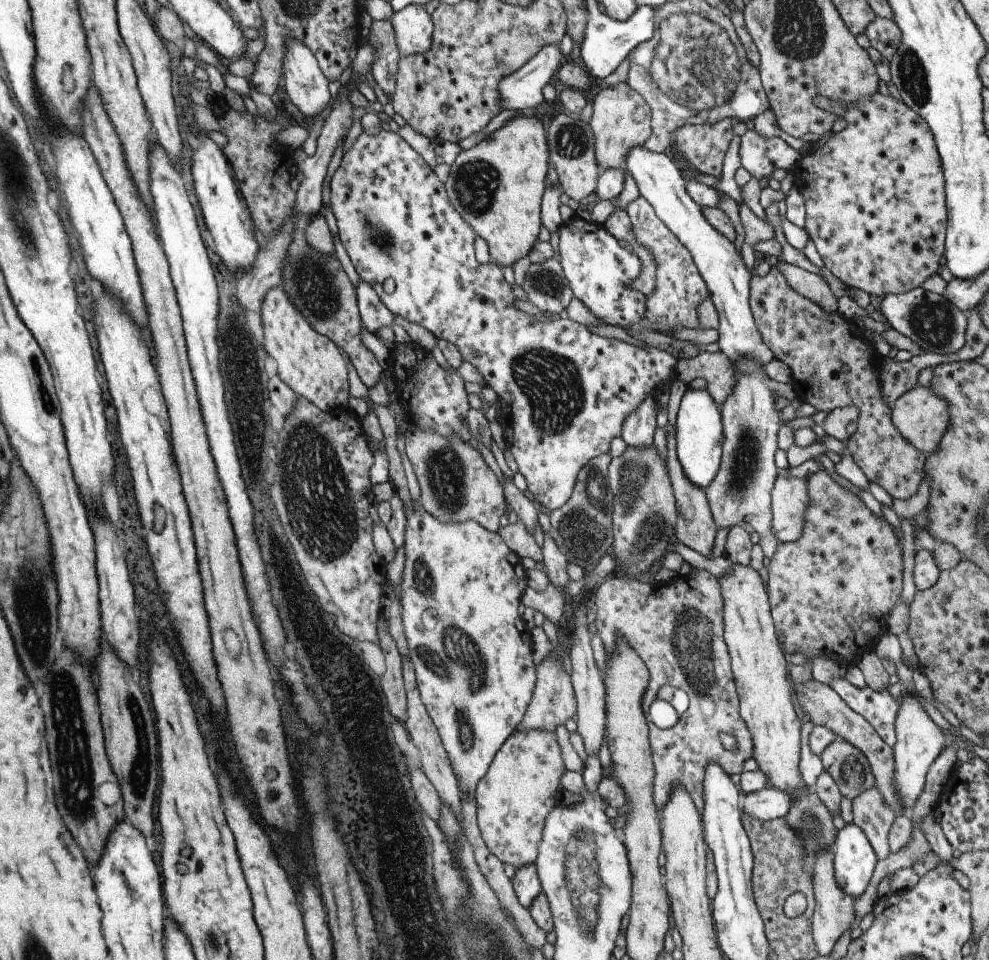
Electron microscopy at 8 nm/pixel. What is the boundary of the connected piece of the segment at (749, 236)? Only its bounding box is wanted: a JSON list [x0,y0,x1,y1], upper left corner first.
[738,203,775,271]

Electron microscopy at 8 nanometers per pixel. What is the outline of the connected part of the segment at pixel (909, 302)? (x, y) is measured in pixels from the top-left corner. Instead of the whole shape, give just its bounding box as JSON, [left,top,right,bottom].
[879,287,968,356]

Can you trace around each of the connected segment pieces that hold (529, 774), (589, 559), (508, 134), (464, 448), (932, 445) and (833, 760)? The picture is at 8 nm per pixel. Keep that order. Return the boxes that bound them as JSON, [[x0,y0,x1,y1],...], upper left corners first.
[[476,730,570,868],[548,452,614,571],[445,113,551,267],[406,429,508,532],[890,386,950,454],[820,739,875,798]]

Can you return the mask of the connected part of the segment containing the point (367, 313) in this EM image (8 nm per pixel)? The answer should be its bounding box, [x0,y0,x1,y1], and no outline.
[356,282,394,335]

